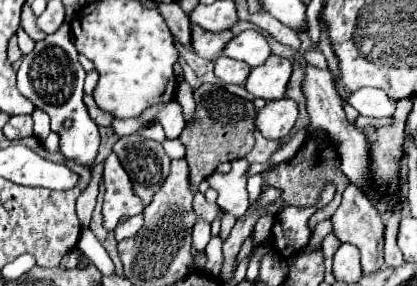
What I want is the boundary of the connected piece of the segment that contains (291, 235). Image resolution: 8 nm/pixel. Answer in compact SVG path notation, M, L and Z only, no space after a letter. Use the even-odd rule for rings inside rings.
M327 185L321 193L319 203L311 207L285 207L281 213L277 213L275 225L273 225L273 237L275 237L275 249L283 255L289 257L295 251L301 251L307 247L311 239L311 229L309 229L309 217L315 213L321 205L329 203L333 199L333 185Z

